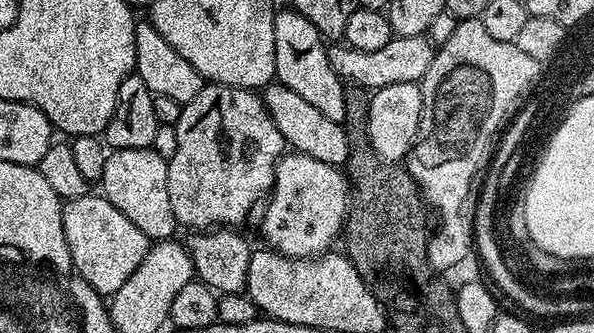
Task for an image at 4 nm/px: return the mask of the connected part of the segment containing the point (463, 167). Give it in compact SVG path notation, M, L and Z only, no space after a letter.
M462 19L459 20L456 31L452 31L452 35L445 41L443 45L437 46L432 63L428 67L426 74L422 76L422 118L420 119L420 127L418 128L418 137L414 140L414 145L410 148L408 156L405 158L405 168L412 175L412 179L418 185L418 189L422 192L422 196L429 208L438 216L438 230L431 232L428 237L428 259L430 266L439 277L445 279L451 286L457 287L467 285L473 281L479 280L480 274L480 258L479 252L475 244L475 217L477 215L480 182L485 178L487 170L491 165L499 145L499 141L506 131L505 125L502 123L505 116L512 113L513 104L519 104L517 97L523 94L526 84L529 84L535 69L534 61L525 51L520 51L520 47L516 47L513 41L501 41L500 39L492 39L492 35L488 35L488 31L484 28L484 23L480 19Z

